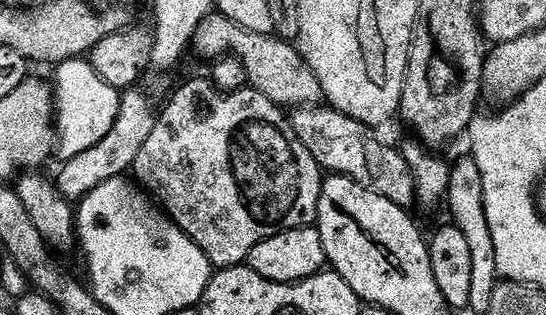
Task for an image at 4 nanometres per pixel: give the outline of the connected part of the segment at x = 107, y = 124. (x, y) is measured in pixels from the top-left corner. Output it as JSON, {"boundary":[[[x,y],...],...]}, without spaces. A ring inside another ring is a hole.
{"boundary":[[[86,58],[68,59],[58,64],[57,87],[57,147],[63,150],[64,160],[85,153],[113,129],[121,110],[120,88],[107,83],[106,78],[91,66]]]}

